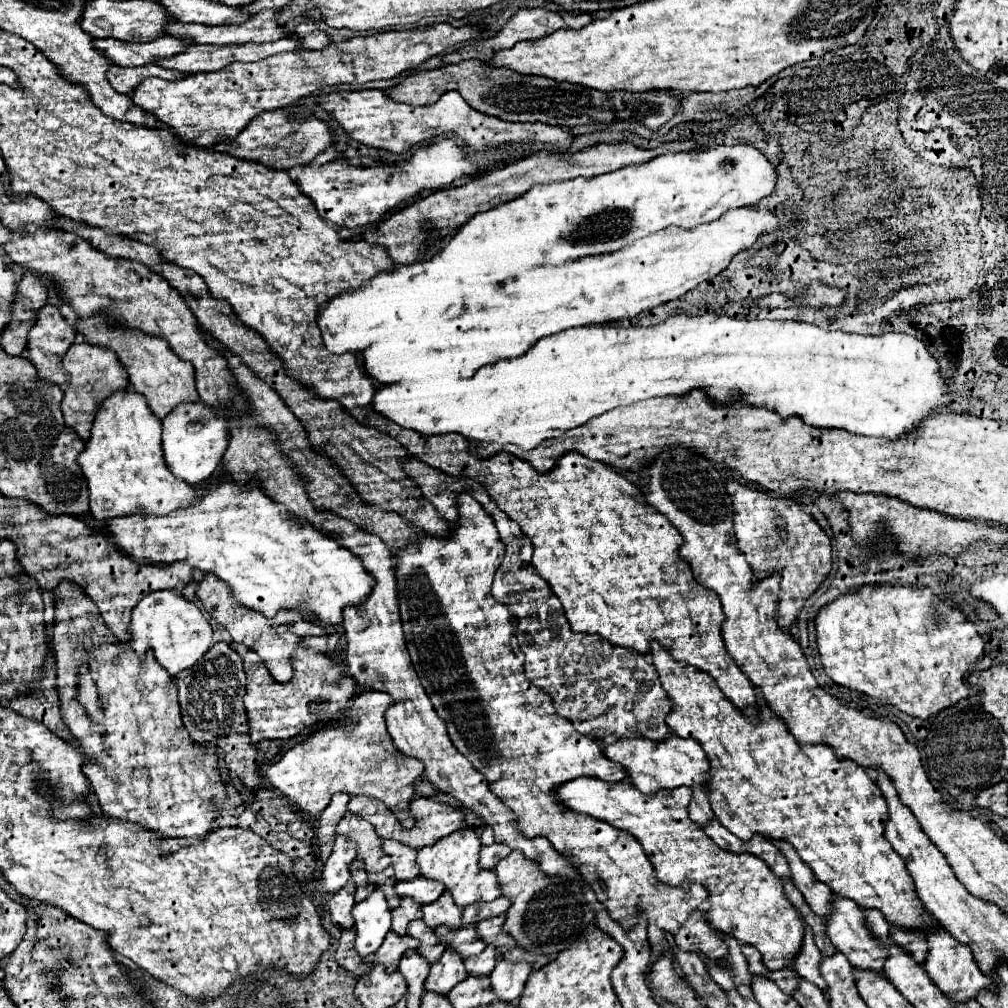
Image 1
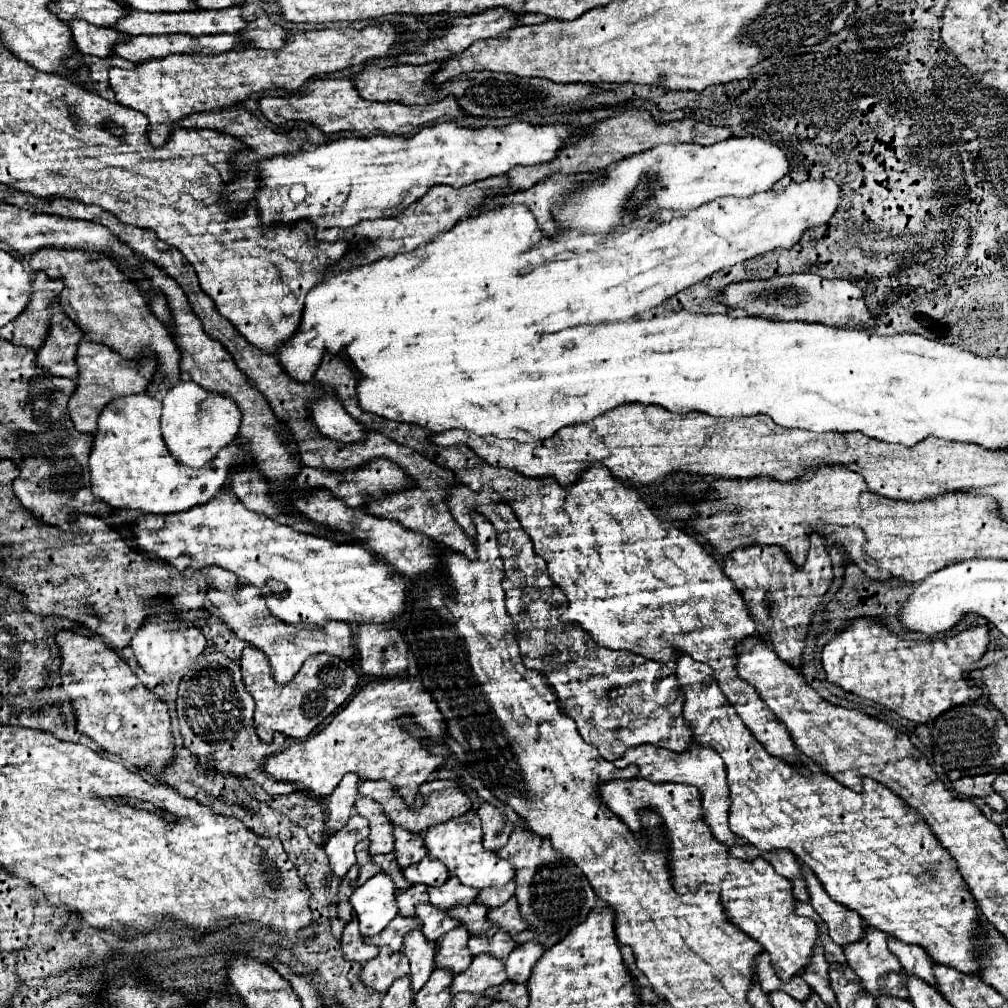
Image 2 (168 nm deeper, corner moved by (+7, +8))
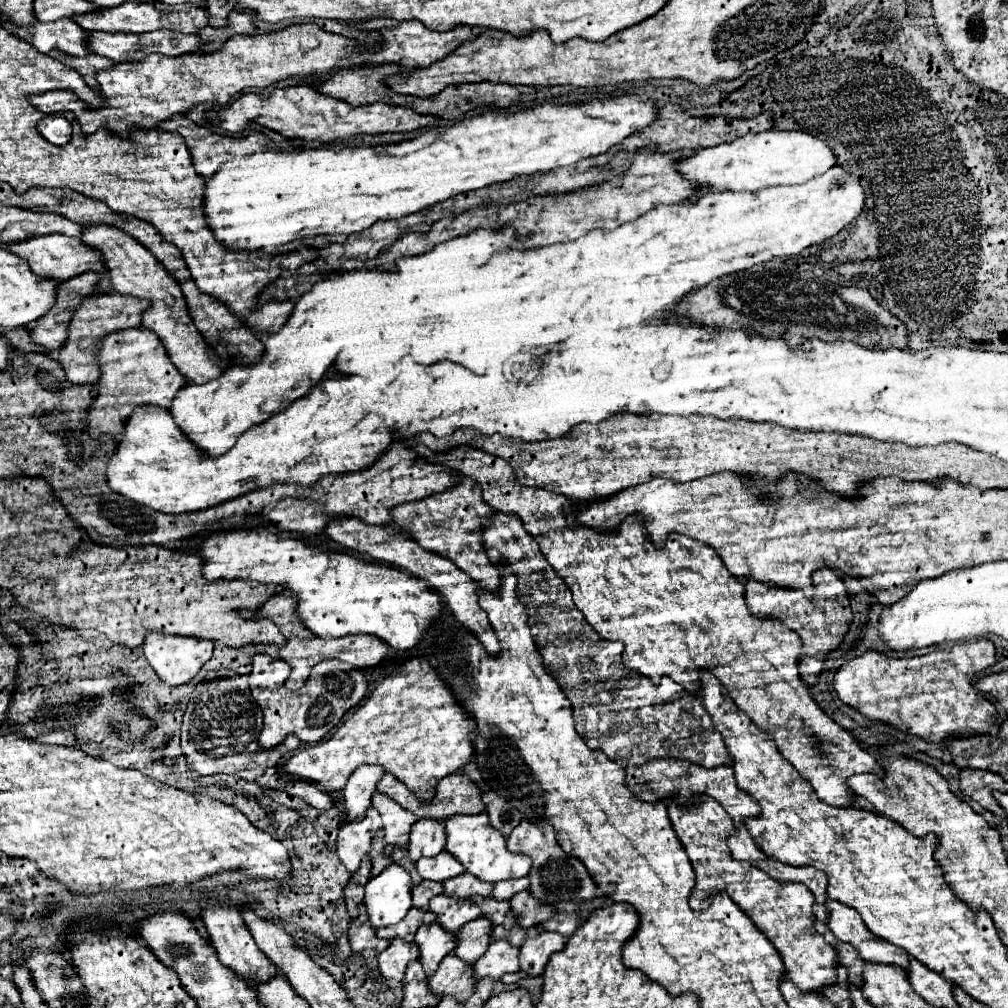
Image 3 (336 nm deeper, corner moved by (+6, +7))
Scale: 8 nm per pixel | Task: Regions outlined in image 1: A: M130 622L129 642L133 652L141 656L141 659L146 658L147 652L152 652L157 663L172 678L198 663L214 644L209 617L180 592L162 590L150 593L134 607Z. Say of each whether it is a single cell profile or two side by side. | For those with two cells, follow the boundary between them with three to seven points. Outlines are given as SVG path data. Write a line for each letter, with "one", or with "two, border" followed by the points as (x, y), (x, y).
A: one

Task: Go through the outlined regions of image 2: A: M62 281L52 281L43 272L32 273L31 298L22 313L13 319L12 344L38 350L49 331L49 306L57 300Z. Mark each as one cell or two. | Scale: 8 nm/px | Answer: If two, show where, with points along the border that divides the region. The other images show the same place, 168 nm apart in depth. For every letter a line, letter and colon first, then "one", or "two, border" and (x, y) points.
A: one

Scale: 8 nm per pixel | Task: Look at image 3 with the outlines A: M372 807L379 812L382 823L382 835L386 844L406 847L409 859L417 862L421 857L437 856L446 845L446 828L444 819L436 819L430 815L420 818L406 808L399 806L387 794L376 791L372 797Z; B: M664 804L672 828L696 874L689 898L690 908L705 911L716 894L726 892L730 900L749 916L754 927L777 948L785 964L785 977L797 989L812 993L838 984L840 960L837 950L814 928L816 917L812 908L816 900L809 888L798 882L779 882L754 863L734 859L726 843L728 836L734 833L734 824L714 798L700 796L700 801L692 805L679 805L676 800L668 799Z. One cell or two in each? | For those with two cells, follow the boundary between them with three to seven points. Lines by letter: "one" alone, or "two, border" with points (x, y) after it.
A: two, border (420, 819), (411, 827), (406, 847)
B: one

